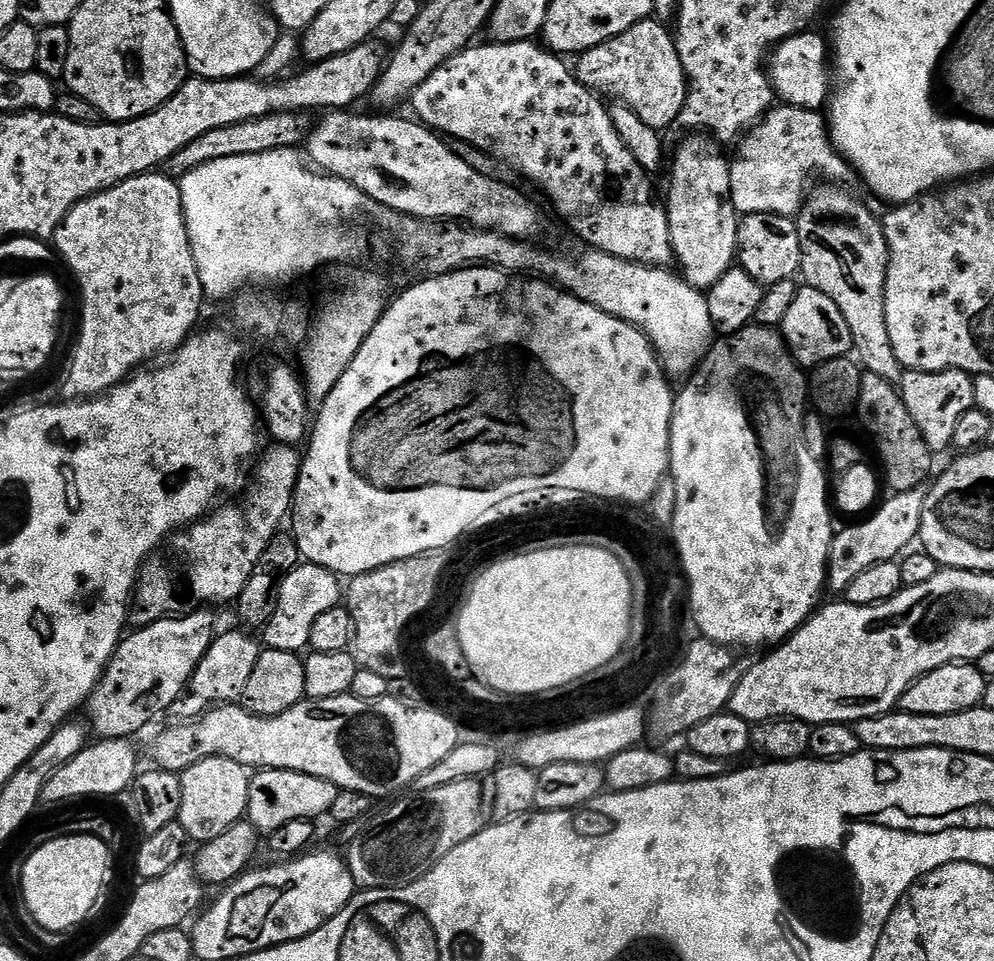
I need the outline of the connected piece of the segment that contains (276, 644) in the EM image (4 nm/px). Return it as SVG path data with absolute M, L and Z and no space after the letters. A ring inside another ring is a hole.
M301 562L286 578L278 594L278 606L274 606L274 614L270 622L262 630L263 643L274 650L290 650L300 654L308 648L310 630L314 630L314 622L326 614L326 610L337 607L342 600L342 580L335 572L326 570L317 564Z

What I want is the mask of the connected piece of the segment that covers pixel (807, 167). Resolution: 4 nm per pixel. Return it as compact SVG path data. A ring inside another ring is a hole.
M773 107L772 111L744 133L735 145L736 157L730 160L730 194L732 205L740 216L750 214L778 214L795 217L804 205L809 191L808 176L817 172L824 182L844 182L850 176L850 165L836 150L832 142L828 121L819 111L810 108Z

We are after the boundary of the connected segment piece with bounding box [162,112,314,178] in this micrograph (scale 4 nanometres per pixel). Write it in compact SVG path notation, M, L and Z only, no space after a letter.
M275 112L260 118L250 118L246 122L234 122L234 126L218 126L218 130L210 130L210 134L202 134L202 138L194 138L194 142L182 146L178 154L164 161L163 175L179 178L206 162L218 162L218 158L266 154L270 150L283 148L299 149L307 141L308 133L314 127L313 117L310 117L308 112Z

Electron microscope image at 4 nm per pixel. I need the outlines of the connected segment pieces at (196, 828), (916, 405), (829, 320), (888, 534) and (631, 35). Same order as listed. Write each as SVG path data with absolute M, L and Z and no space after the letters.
M211 756L190 766L180 776L182 782L182 810L178 823L186 830L189 841L203 842L218 838L248 811L249 769L225 756Z
M938 370L937 372L914 372L905 371L898 385L898 391L910 418L914 418L914 426L922 434L929 452L939 454L939 452L949 451L952 448L952 439L954 438L954 429L958 427L958 422L966 410L976 407L974 398L974 378L969 372L962 370Z
M807 286L801 287L794 302L790 302L790 310L786 310L782 325L782 335L792 359L808 370L831 360L845 359L853 351L850 328L834 300L822 294L822 291Z
M923 487L889 495L890 498L884 505L881 503L871 515L864 518L869 520L849 523L852 525L841 532L839 529L832 537L832 549L828 555L827 587L840 594L847 593L850 582L854 582L854 578L858 578L862 570L870 570L870 566L878 566L887 560L895 561L905 551L903 548L919 537L925 495Z
M655 18L643 20L630 26L630 30L579 53L574 63L576 79L587 88L630 106L646 126L657 130L665 130L679 121L690 91L673 33L664 28L667 27Z

